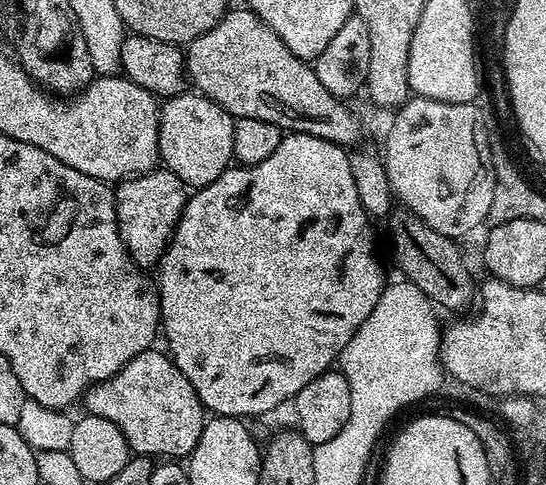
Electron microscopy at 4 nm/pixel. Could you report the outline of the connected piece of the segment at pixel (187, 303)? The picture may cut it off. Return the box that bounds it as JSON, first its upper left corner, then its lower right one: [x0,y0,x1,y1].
[156,132,388,418]

